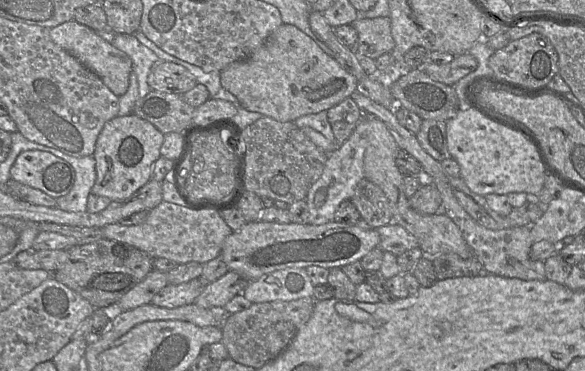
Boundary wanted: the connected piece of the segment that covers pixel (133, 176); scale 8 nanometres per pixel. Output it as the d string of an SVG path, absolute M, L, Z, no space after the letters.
M133 113L107 121L98 135L93 153L96 181L91 193L111 201L122 201L130 197L151 179L153 164L161 156L163 140L164 134L152 123Z

